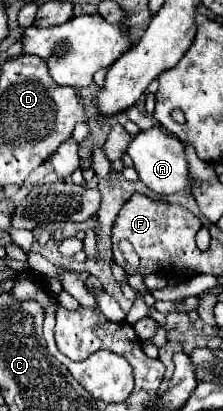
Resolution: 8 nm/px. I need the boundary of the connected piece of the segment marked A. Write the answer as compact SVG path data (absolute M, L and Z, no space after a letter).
M151 128L145 132L139 132L131 144L127 154L133 158L133 166L139 174L139 180L147 184L157 194L173 194L179 190L191 190L189 182L189 170L185 162L185 150L179 138L165 134L159 128Z

